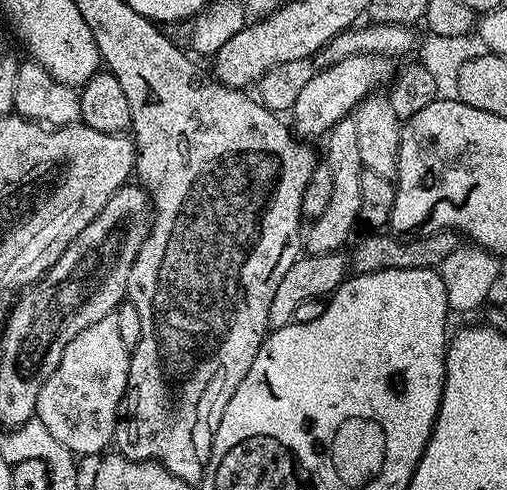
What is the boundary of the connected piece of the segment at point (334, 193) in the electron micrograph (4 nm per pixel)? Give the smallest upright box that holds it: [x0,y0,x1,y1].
[302,116,362,254]

